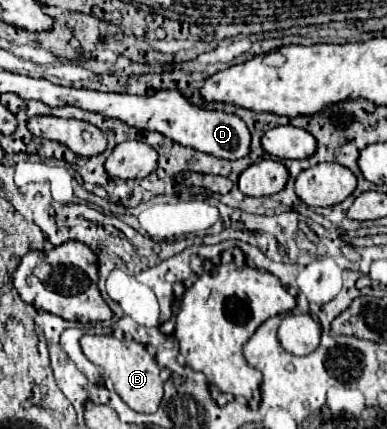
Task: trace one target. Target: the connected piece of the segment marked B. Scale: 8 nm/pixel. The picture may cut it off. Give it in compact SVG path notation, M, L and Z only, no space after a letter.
M82 336L80 346L84 356L102 368L102 372L112 380L118 396L134 412L156 412L162 402L162 378L156 360L146 352L144 344L136 340L118 340L114 336Z

